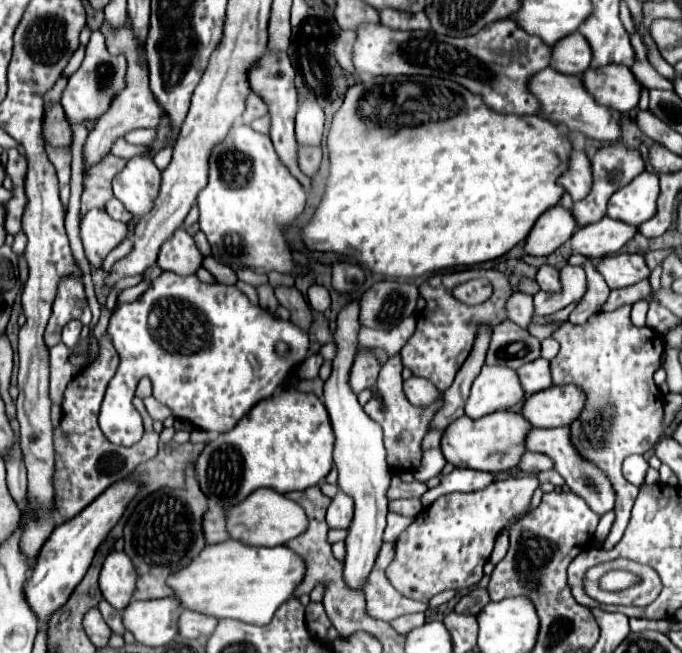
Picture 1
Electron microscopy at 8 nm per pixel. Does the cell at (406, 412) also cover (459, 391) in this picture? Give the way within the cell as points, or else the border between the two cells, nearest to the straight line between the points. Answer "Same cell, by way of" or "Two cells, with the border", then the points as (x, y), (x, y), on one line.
Two cells, with the border (429, 431), (429, 422), (431, 421), (431, 418), (435, 415), (435, 412), (440, 408), (440, 405), (442, 405), (441, 400)

